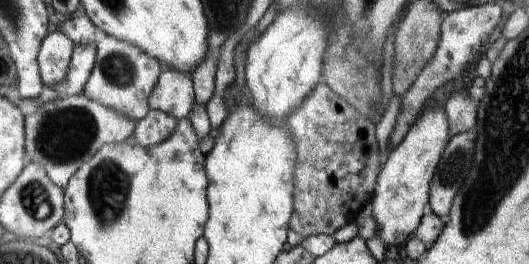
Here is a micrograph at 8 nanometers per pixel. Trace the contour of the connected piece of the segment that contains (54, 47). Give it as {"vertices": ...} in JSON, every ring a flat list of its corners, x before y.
{"vertices":[[56,28,42,40,38,67,44,86,55,87,66,82,74,46,74,42]]}

